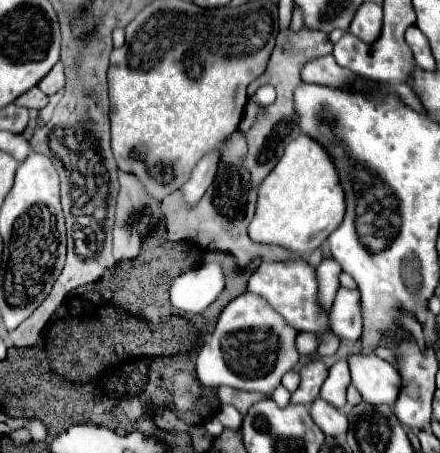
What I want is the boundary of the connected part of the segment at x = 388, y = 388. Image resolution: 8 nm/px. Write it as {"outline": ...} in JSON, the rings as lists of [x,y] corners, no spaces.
{"outline":[[[351,354],[347,358],[353,386],[367,402],[393,404],[399,390],[397,370],[375,354]]]}

